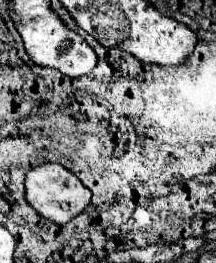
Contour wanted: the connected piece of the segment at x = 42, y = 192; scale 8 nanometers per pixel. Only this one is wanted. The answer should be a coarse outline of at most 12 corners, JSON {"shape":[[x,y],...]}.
{"shape":[[61,164],[25,178],[25,200],[47,220],[67,224],[91,192]]}

